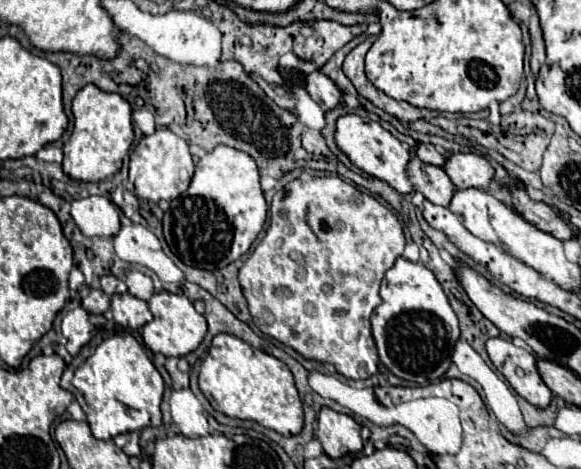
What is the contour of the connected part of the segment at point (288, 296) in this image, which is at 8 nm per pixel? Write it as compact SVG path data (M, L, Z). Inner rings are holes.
M314 177L306 183L296 179L276 191L270 205L270 227L240 267L238 281L254 323L262 333L300 351L308 359L334 363L338 373L348 379L368 379L378 371L378 351L370 333L370 315L380 303L380 281L396 257L402 255L404 245L400 221L372 195L358 191L340 177Z

